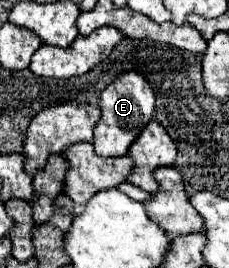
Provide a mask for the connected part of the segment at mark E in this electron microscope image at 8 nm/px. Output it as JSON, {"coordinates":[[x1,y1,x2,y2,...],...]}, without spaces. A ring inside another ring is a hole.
{"coordinates":[[125,72,115,78,101,92,101,118,95,126,93,146,99,156,125,156,131,142,137,138,139,130,147,126,155,110,155,94,149,82,137,72]]}

